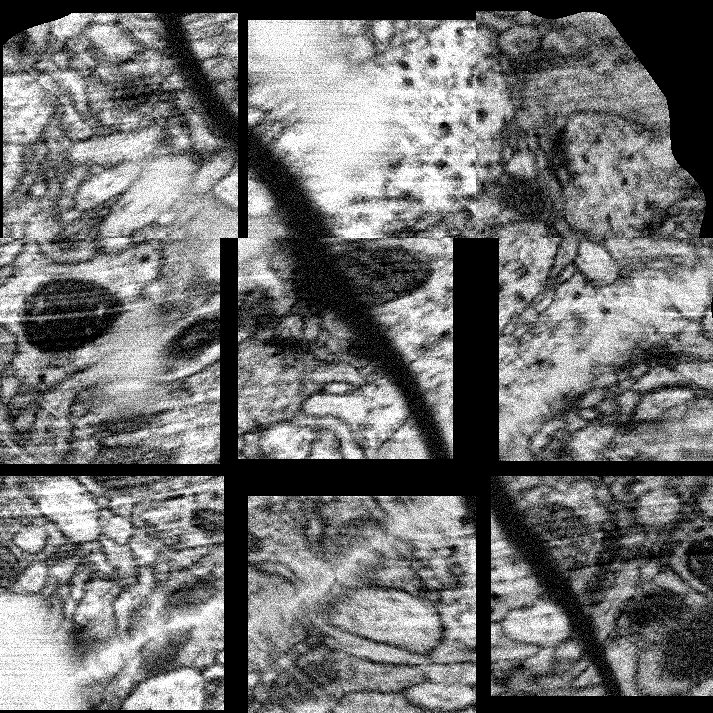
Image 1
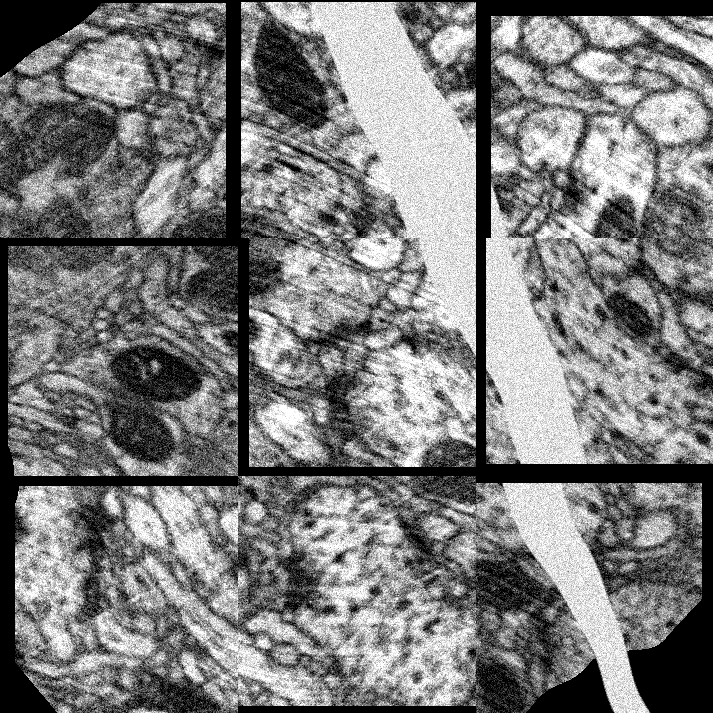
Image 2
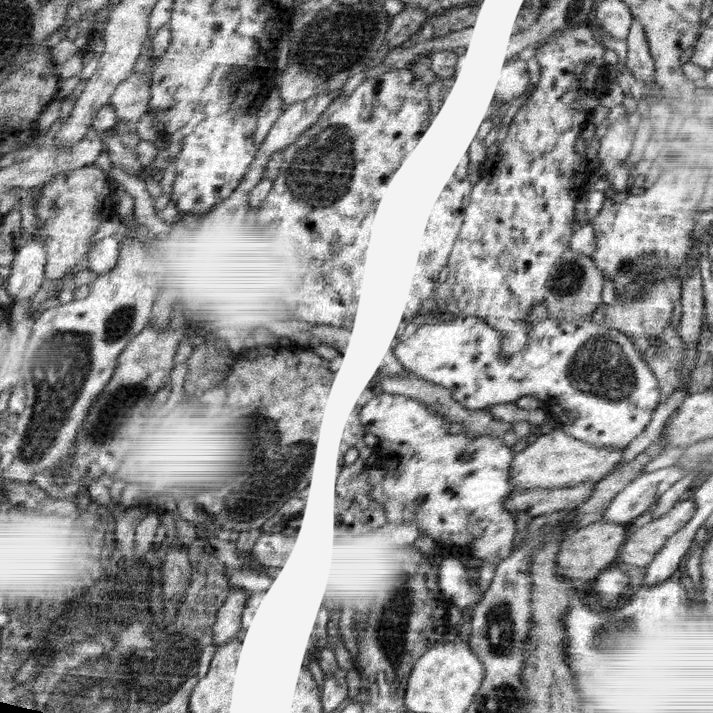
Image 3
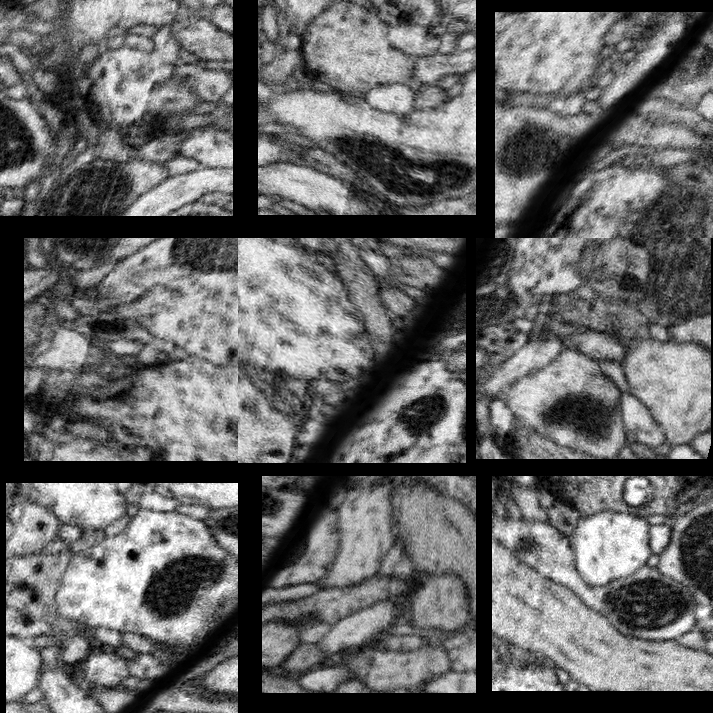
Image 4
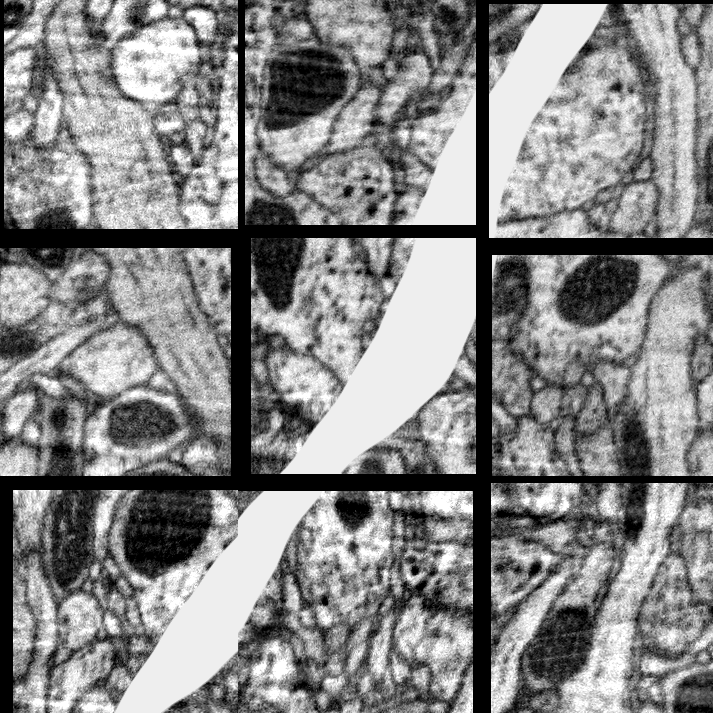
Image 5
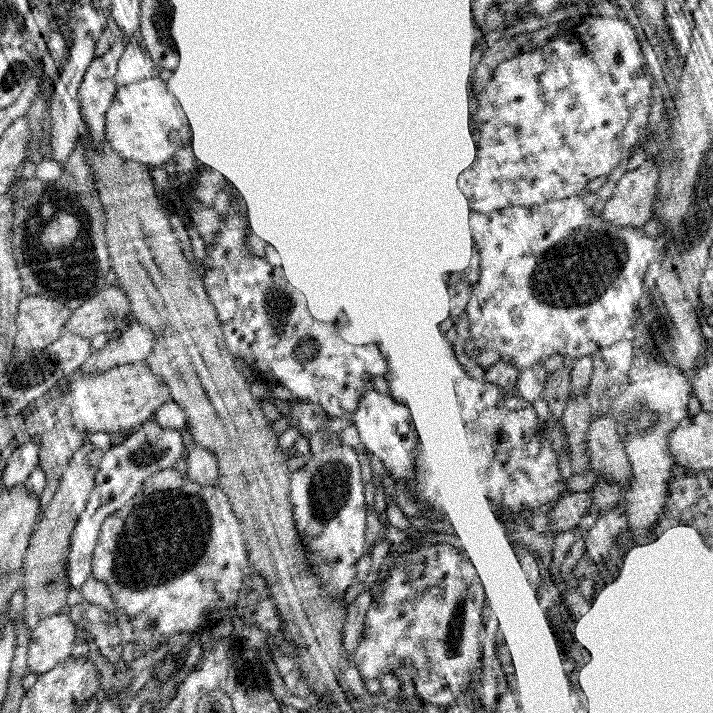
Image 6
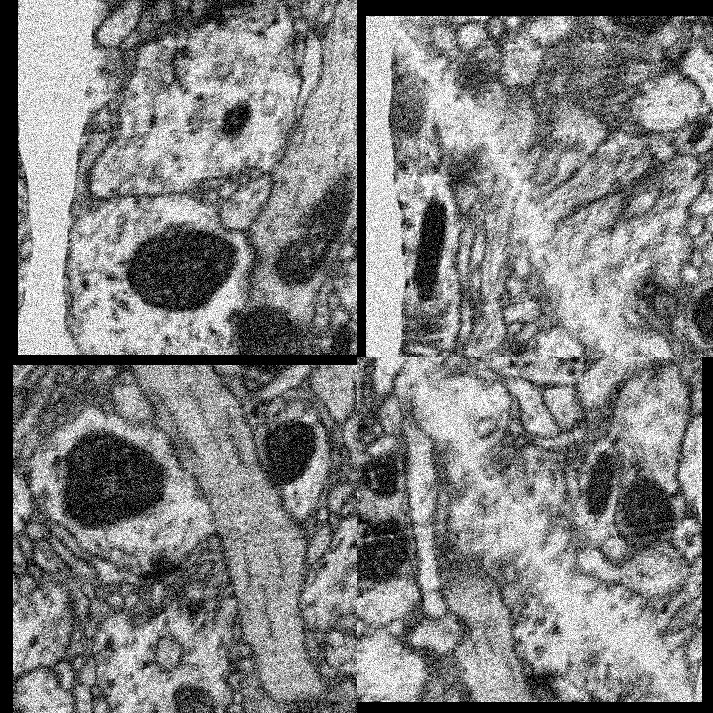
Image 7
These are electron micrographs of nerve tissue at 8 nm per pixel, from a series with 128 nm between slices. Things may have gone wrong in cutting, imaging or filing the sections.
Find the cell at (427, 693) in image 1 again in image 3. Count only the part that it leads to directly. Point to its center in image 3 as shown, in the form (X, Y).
(634, 502)

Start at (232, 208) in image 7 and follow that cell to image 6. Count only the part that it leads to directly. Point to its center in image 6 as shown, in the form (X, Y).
(630, 204)

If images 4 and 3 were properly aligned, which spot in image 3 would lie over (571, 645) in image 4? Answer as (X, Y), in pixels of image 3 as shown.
(562, 688)

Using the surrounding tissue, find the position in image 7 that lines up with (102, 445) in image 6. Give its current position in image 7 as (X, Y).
(37, 385)

